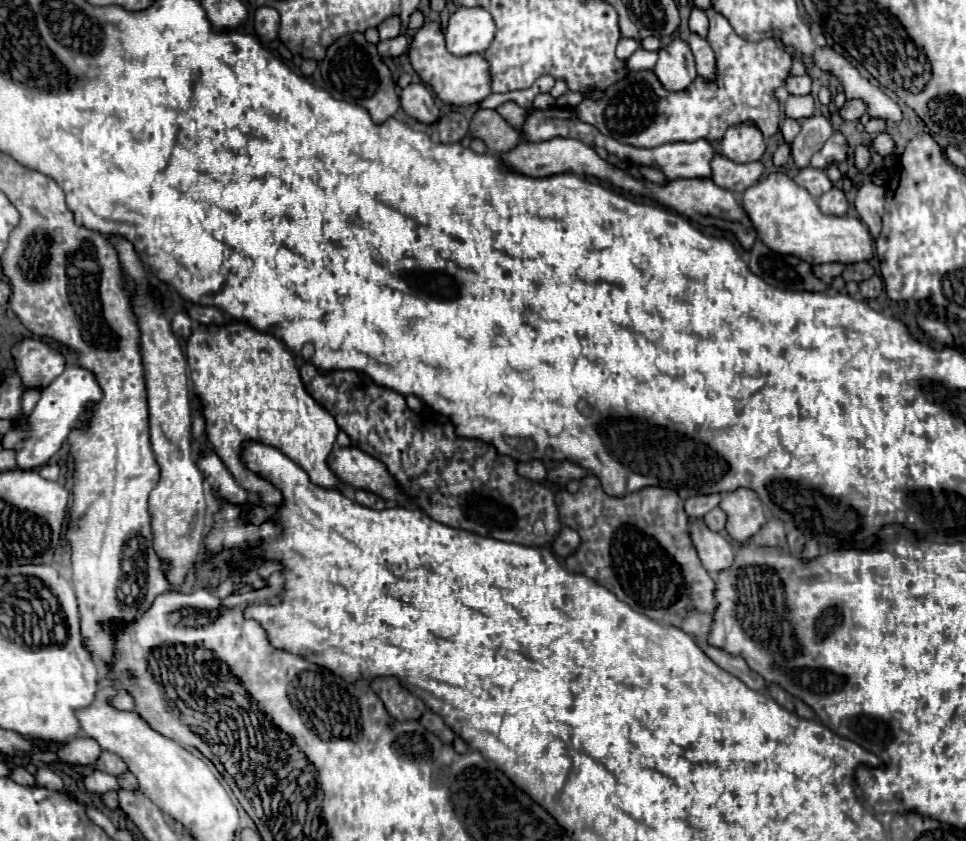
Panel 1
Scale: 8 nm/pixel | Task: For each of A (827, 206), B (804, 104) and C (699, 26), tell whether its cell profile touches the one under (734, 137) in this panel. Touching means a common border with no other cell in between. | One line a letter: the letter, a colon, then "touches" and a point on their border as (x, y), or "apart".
A: apart
B: apart
C: apart

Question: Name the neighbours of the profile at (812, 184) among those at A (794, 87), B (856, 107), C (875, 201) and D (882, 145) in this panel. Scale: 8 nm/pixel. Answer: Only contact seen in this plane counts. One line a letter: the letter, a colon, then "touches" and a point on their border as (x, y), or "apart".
A: apart
B: apart
C: apart
D: apart

